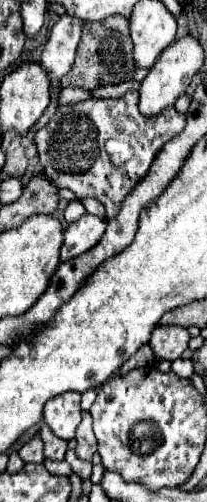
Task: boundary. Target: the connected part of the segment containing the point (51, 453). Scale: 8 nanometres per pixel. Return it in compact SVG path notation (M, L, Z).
M43 425L43 427L41 427L39 437L41 437L41 439L43 439L43 443L45 443L45 457L47 457L47 459L63 461L65 451L67 451L67 441L59 439L57 435L53 435L53 431L51 431L47 425Z

